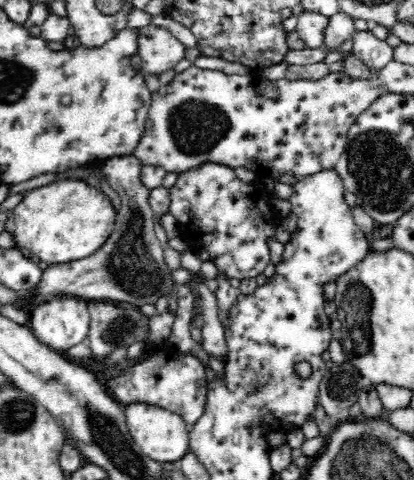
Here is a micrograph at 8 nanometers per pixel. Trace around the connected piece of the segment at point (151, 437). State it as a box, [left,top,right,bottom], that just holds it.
[124,402,190,463]

